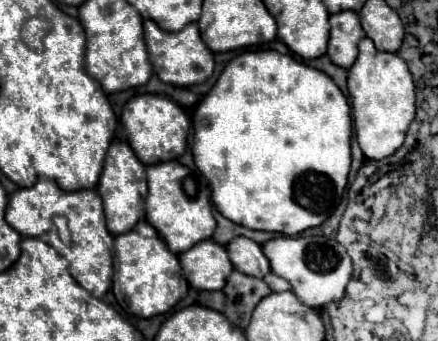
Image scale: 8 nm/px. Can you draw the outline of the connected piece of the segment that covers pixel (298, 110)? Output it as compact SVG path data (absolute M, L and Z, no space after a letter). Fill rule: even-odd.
M273 49L245 51L225 65L225 69L219 75L217 83L213 85L213 89L203 97L203 101L195 109L195 115L193 115L193 157L195 157L197 169L209 181L213 205L219 209L219 213L223 217L227 217L233 223L239 223L243 227L249 227L249 229L271 231L271 233L281 233L281 235L297 235L305 229L317 227L323 221L327 221L343 197L343 191L347 185L347 175L349 175L349 165L352 161L351 107L349 107L345 95L341 93L341 89L323 71L313 69L307 63L301 63L291 55L281 55Z

